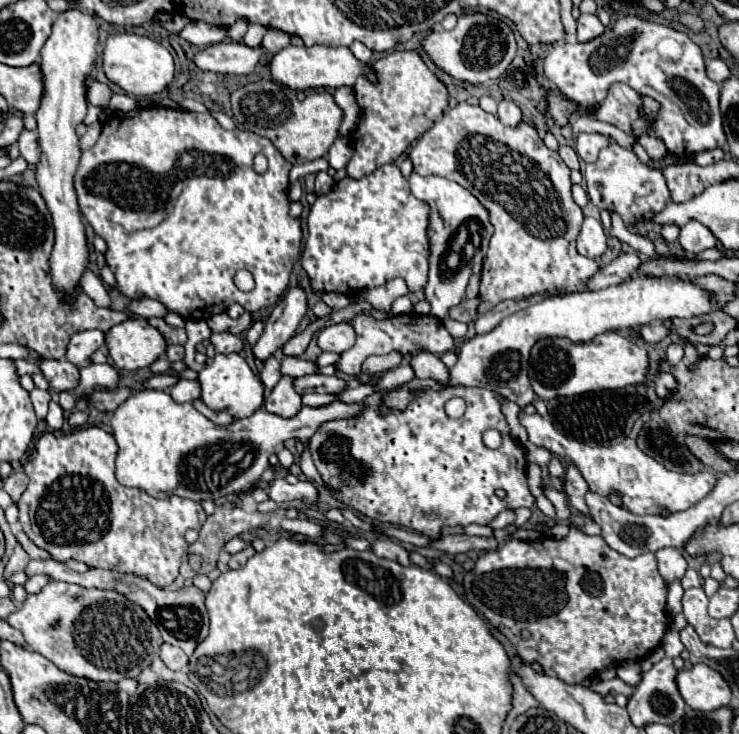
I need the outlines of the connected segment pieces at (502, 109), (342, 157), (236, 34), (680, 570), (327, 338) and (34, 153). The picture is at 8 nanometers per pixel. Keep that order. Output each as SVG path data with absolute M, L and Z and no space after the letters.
M501 101L499 103L499 119L509 125L509 127L515 127L519 121L521 121L521 109L517 103L513 101Z
M339 137L327 153L327 161L333 169L343 169L351 157L353 157L353 147L351 147L351 141L345 137Z
M239 19L237 23L233 23L233 25L227 29L229 39L233 39L233 41L241 41L243 35L245 35L245 31L247 31L247 23L245 23L243 19Z
M661 549L655 553L657 555L657 567L659 567L659 573L661 577L671 583L675 579L681 579L685 575L685 569L687 569L687 561L683 559L683 553L679 549Z
M339 323L339 325L329 325L319 331L317 335L317 345L321 351L333 351L333 353L343 353L349 347L353 347L355 335L353 327L349 323Z
M23 131L17 143L19 143L19 153L21 153L21 157L25 157L27 163L37 165L37 159L39 159L39 155L41 155L41 151L39 151L39 147L37 147L37 133L35 133L35 131Z

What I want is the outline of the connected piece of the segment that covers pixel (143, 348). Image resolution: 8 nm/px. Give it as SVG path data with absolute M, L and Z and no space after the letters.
M127 319L111 327L105 345L113 363L125 371L149 367L167 349L163 335L145 319Z

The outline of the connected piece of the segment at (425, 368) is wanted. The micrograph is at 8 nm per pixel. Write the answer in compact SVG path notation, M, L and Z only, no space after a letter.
M421 351L411 359L411 367L415 369L415 375L419 379L433 379L443 387L449 385L449 369L441 363L437 355L429 355L427 351Z

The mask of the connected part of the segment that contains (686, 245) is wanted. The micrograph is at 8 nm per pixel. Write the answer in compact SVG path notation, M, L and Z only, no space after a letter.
M689 221L687 225L683 225L677 241L687 253L701 253L705 249L715 247L715 243L717 243L717 239L713 239L713 235L709 235L709 229L697 221Z

